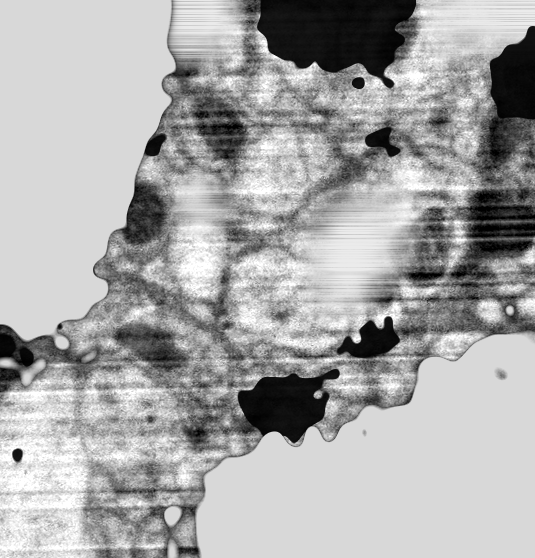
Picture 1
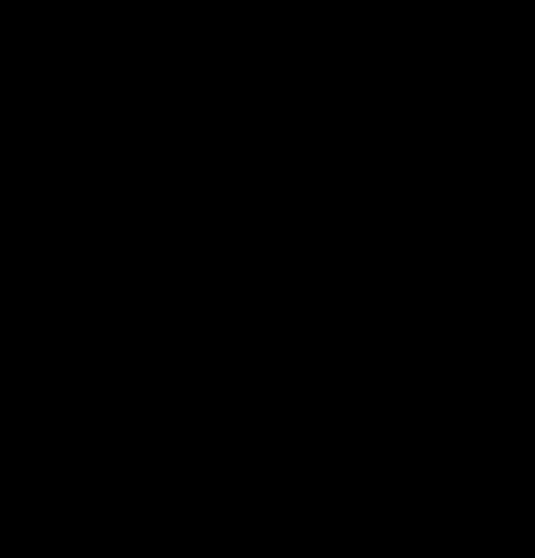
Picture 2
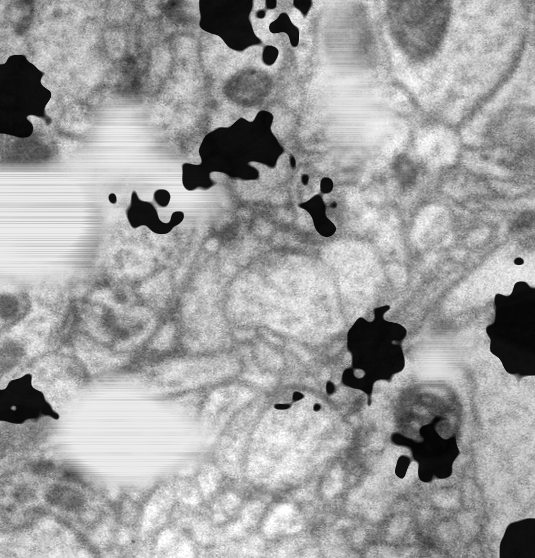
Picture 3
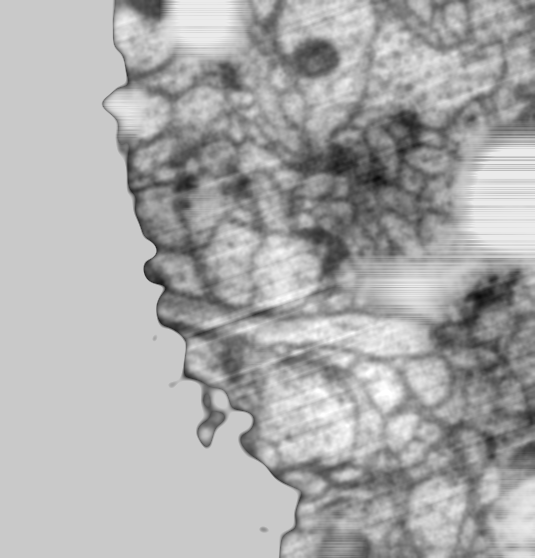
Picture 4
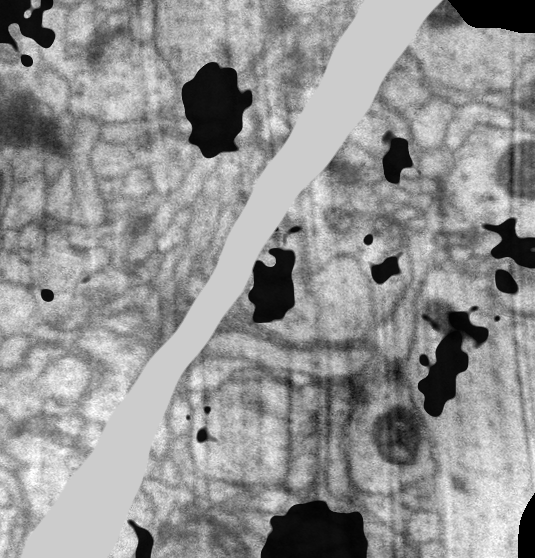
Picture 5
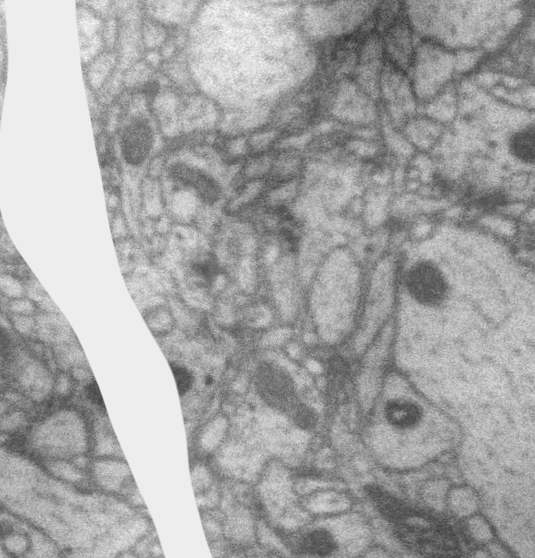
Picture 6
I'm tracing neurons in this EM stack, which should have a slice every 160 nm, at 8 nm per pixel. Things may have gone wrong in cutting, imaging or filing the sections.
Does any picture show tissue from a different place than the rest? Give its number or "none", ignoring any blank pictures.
none

